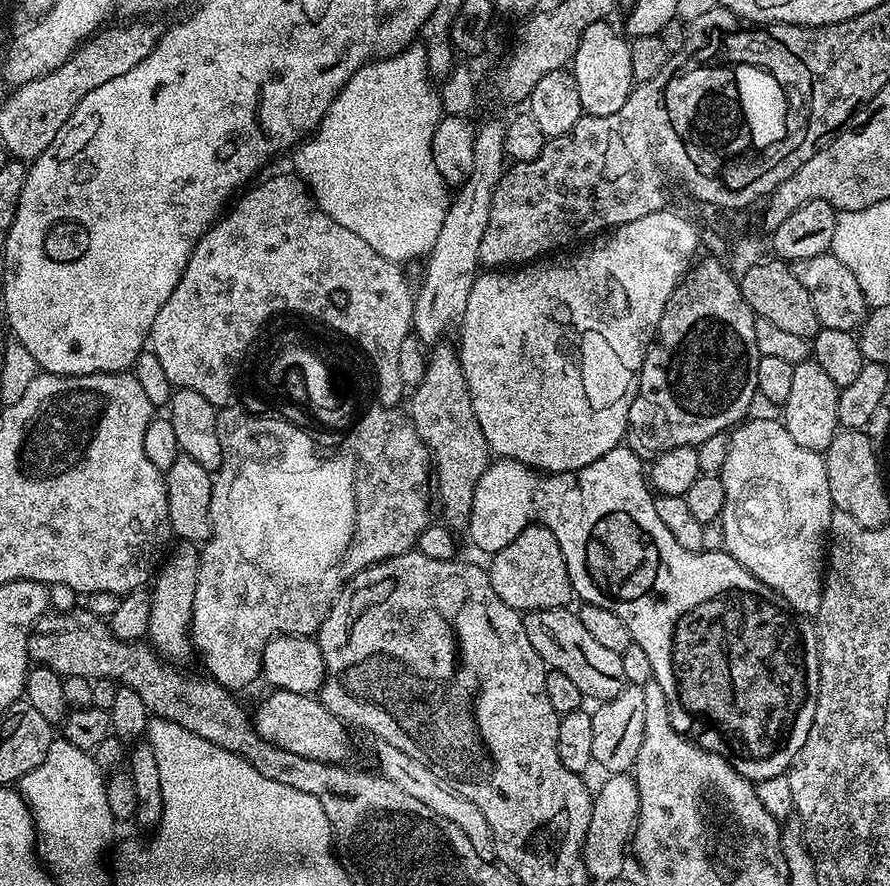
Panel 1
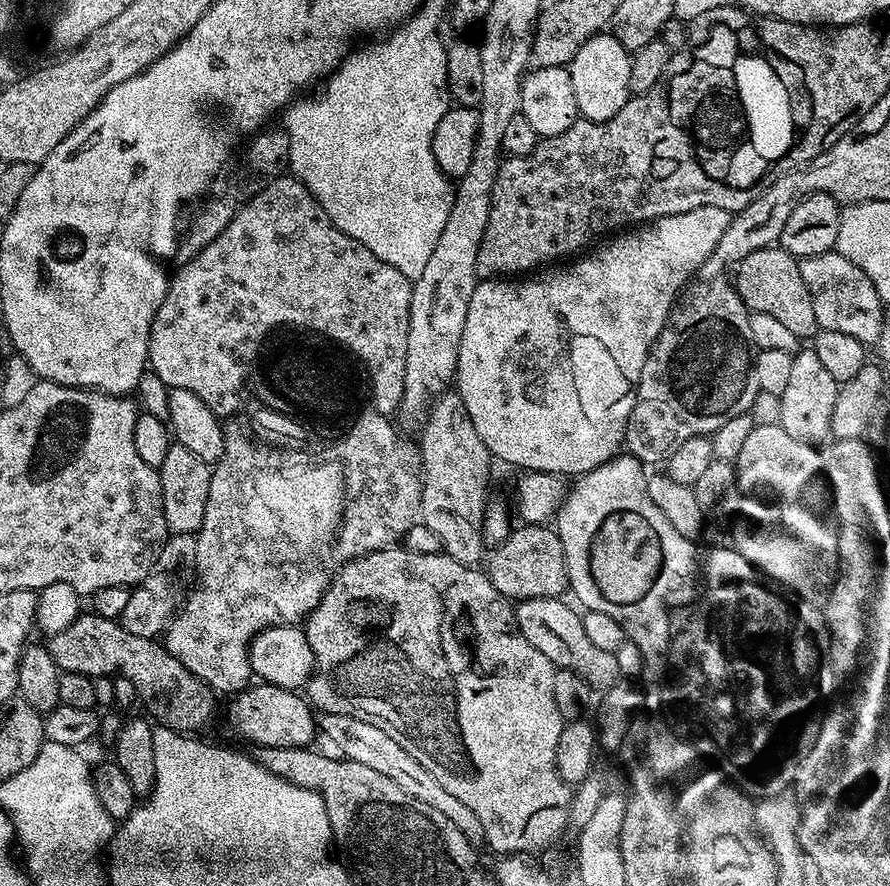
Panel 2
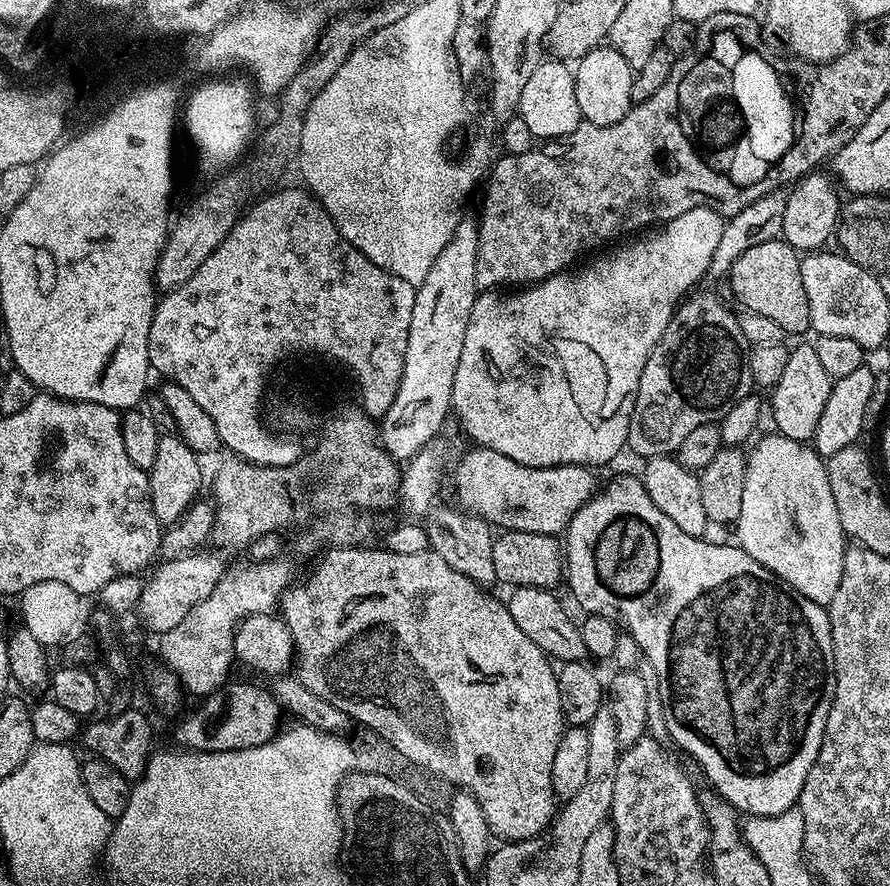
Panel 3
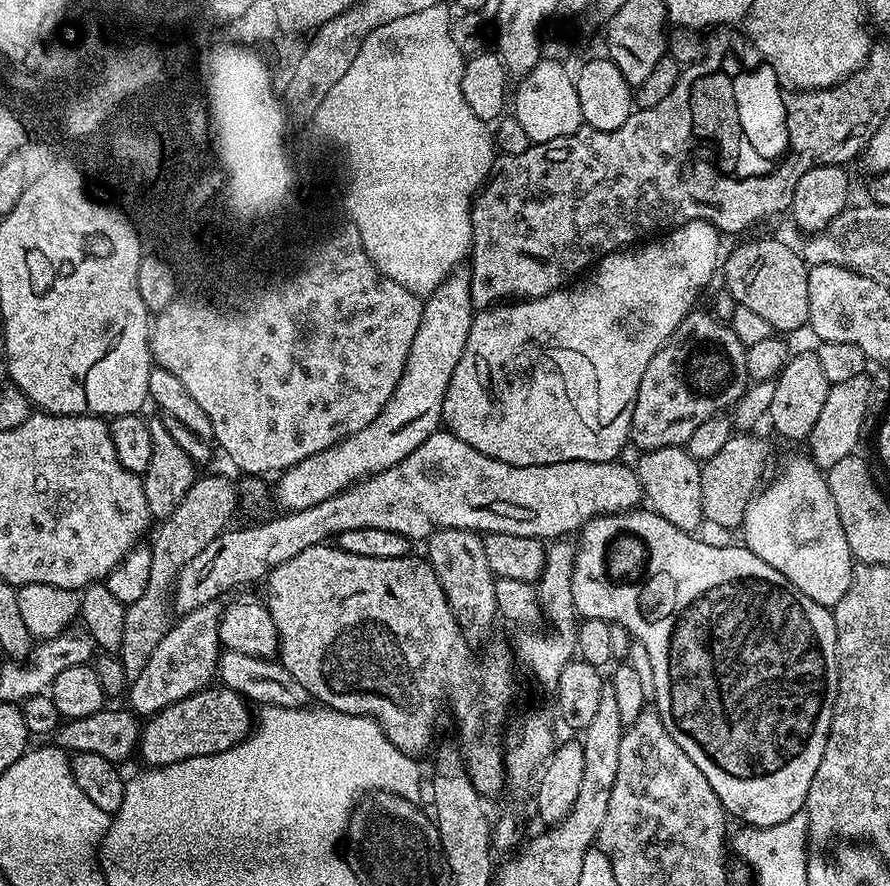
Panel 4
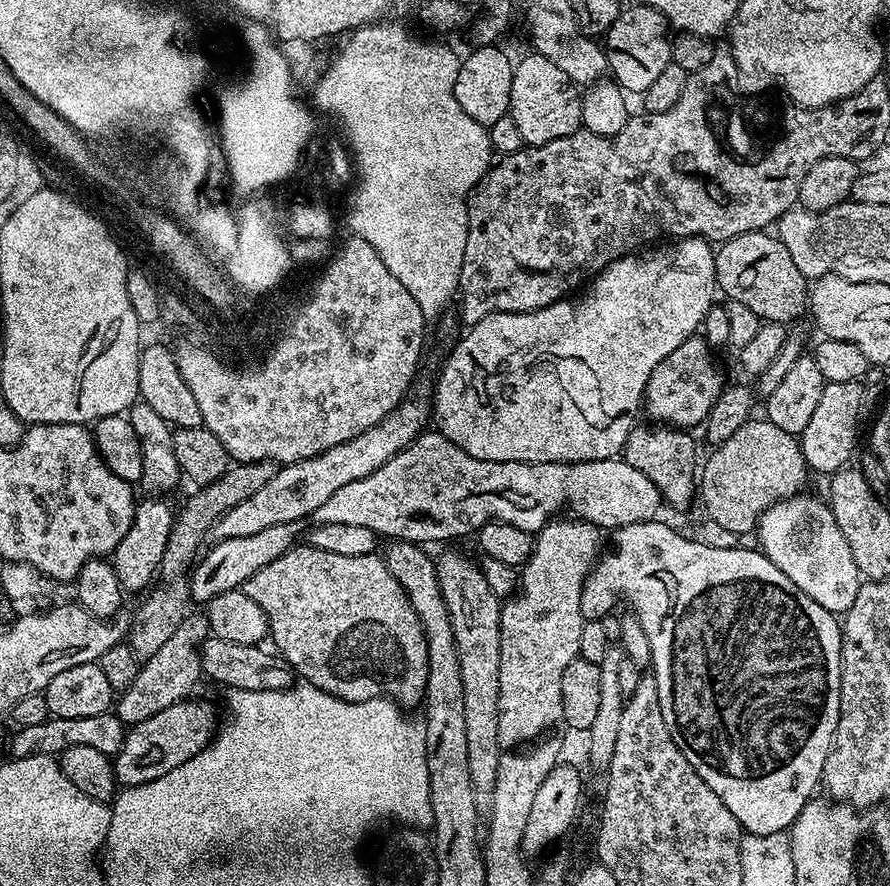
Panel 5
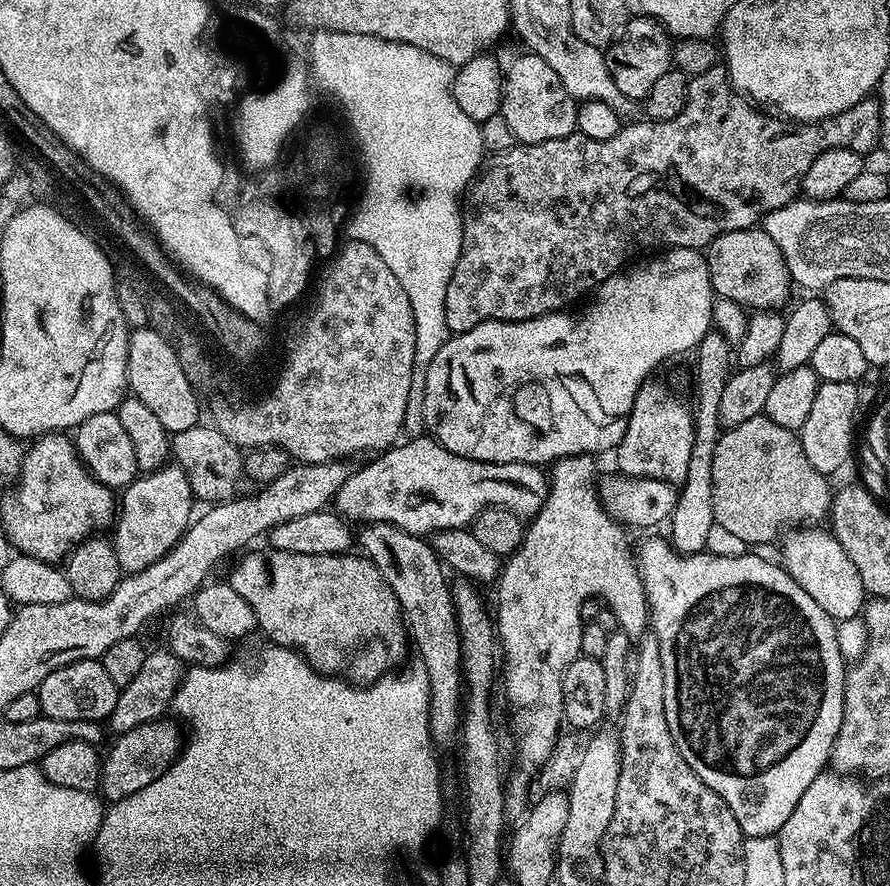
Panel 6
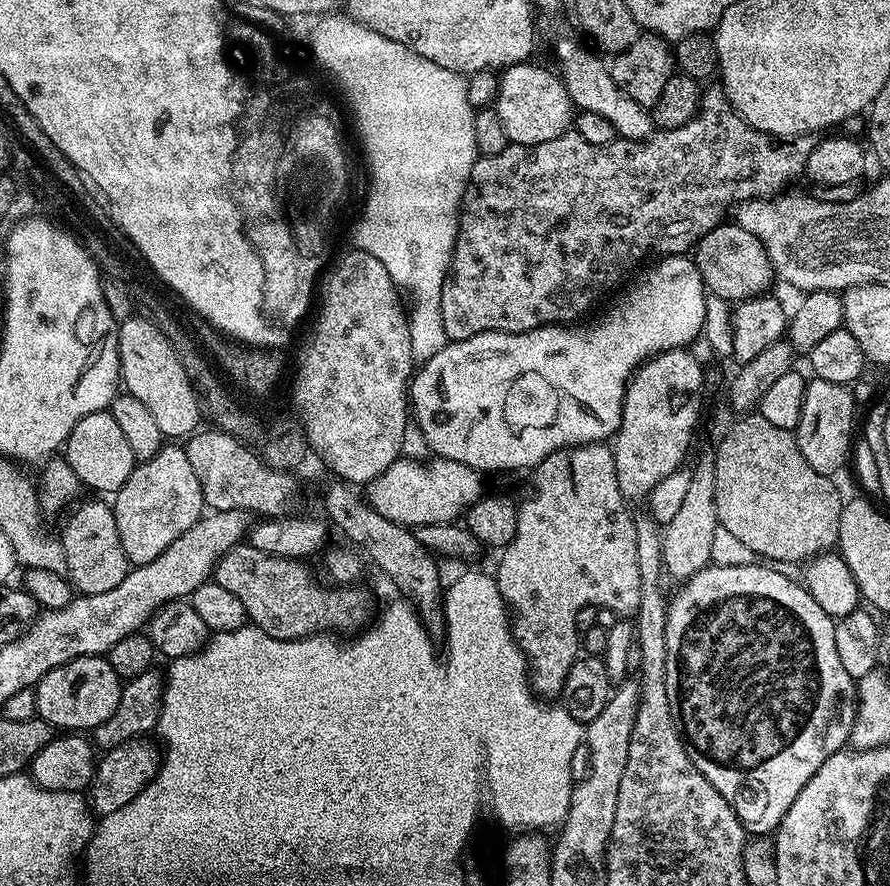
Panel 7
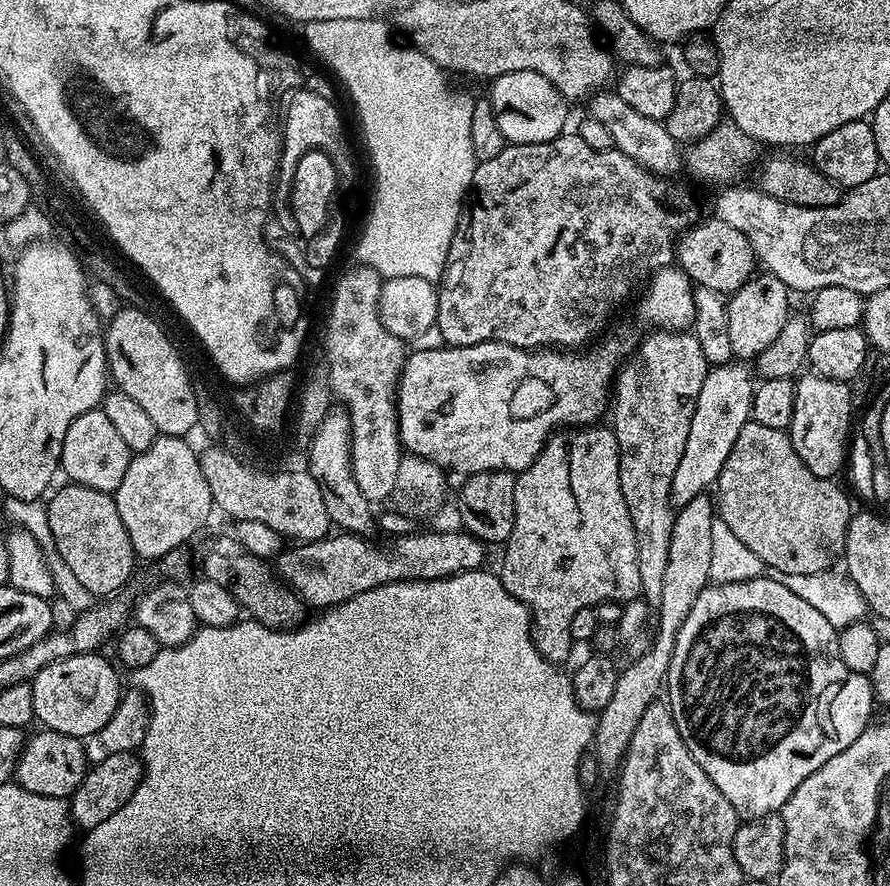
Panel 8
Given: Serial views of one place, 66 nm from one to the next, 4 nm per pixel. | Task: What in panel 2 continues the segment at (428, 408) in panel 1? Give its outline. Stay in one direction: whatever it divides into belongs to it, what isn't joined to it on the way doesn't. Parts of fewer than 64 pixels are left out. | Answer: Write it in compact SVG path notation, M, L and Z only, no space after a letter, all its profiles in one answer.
M445 390L432 401L432 407L429 408L419 432L418 447L423 464L419 519L426 526L430 526L434 534L438 534L440 547L450 558L463 564L479 565L486 556L484 535L480 527L486 507L484 495L488 492L488 463L493 463L494 457L486 442L482 442L478 430L474 430L474 422L470 422L470 414L466 414L466 406L459 392L455 390Z

